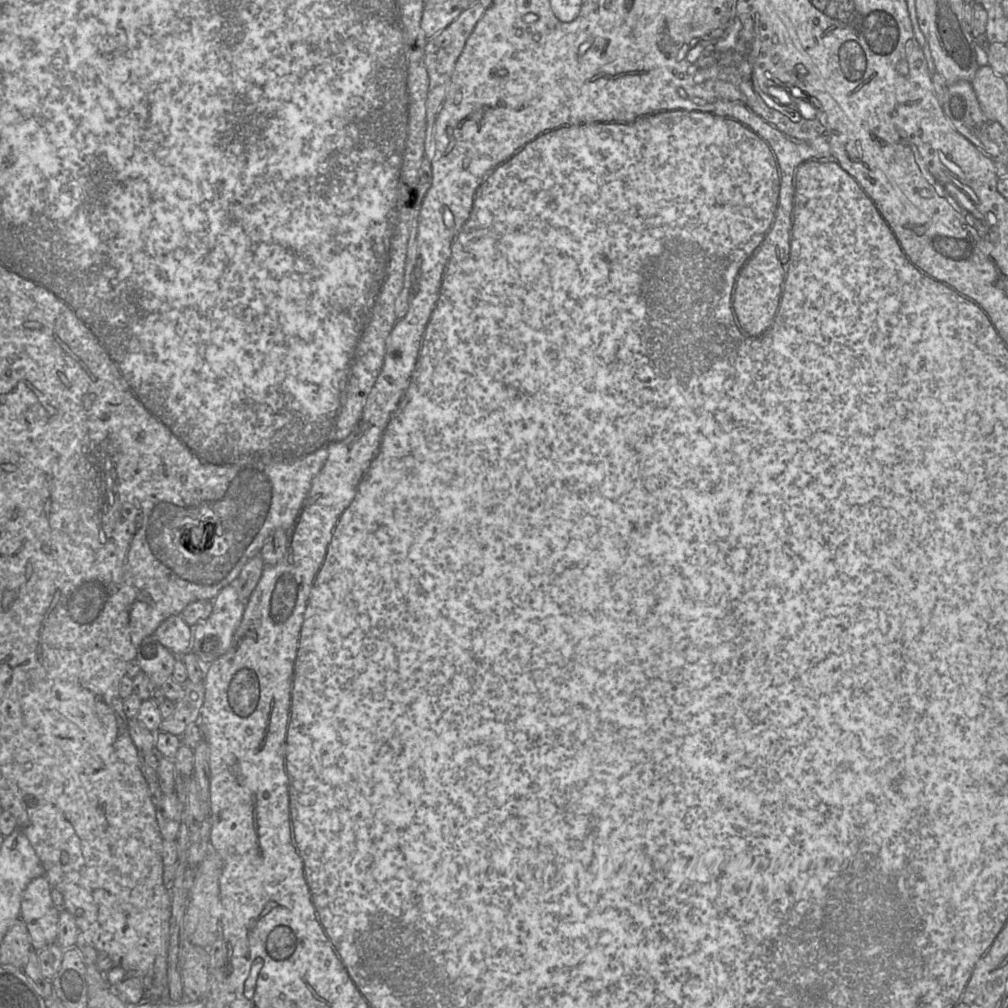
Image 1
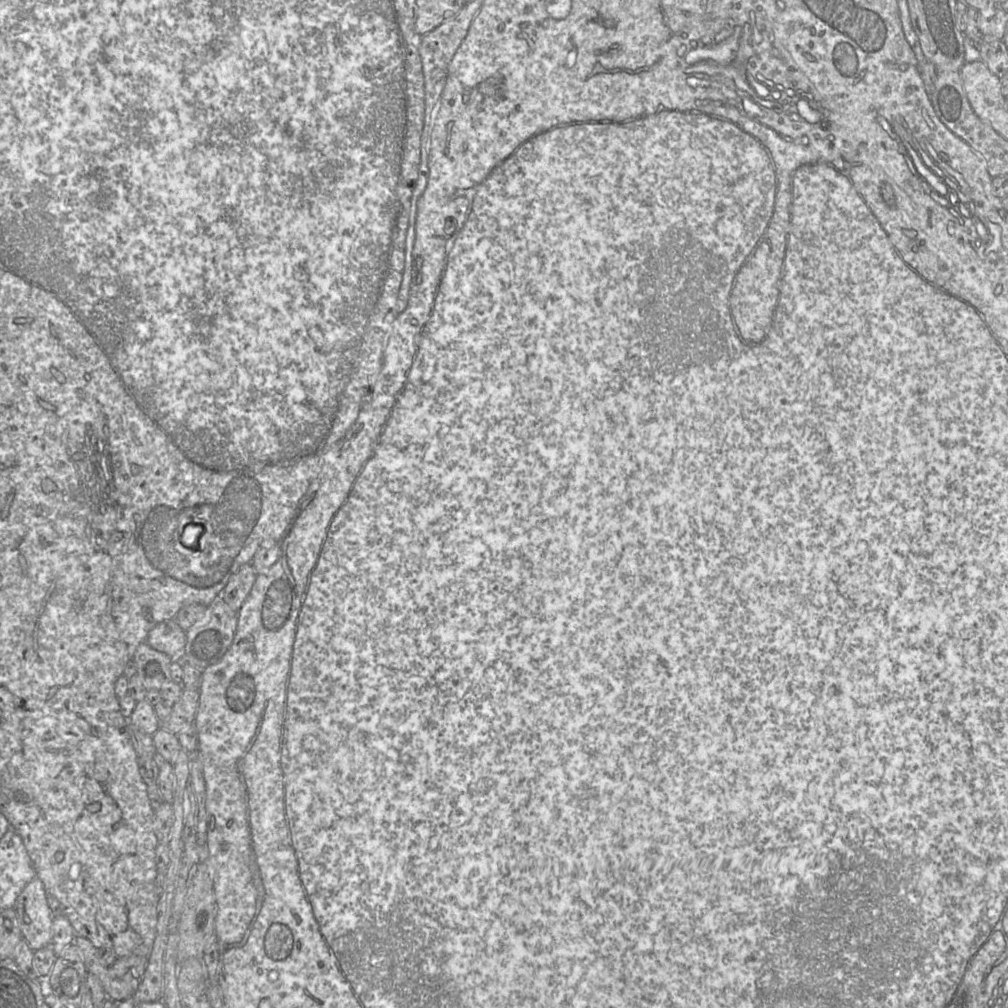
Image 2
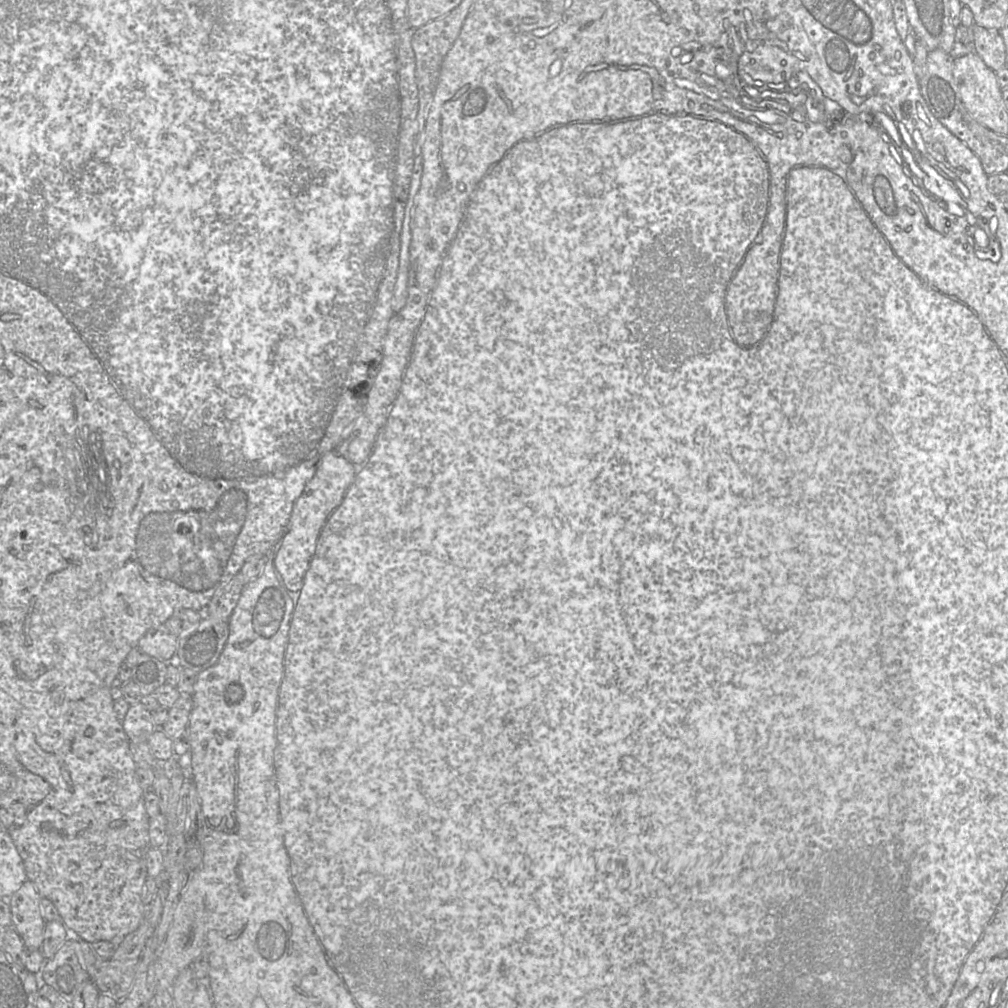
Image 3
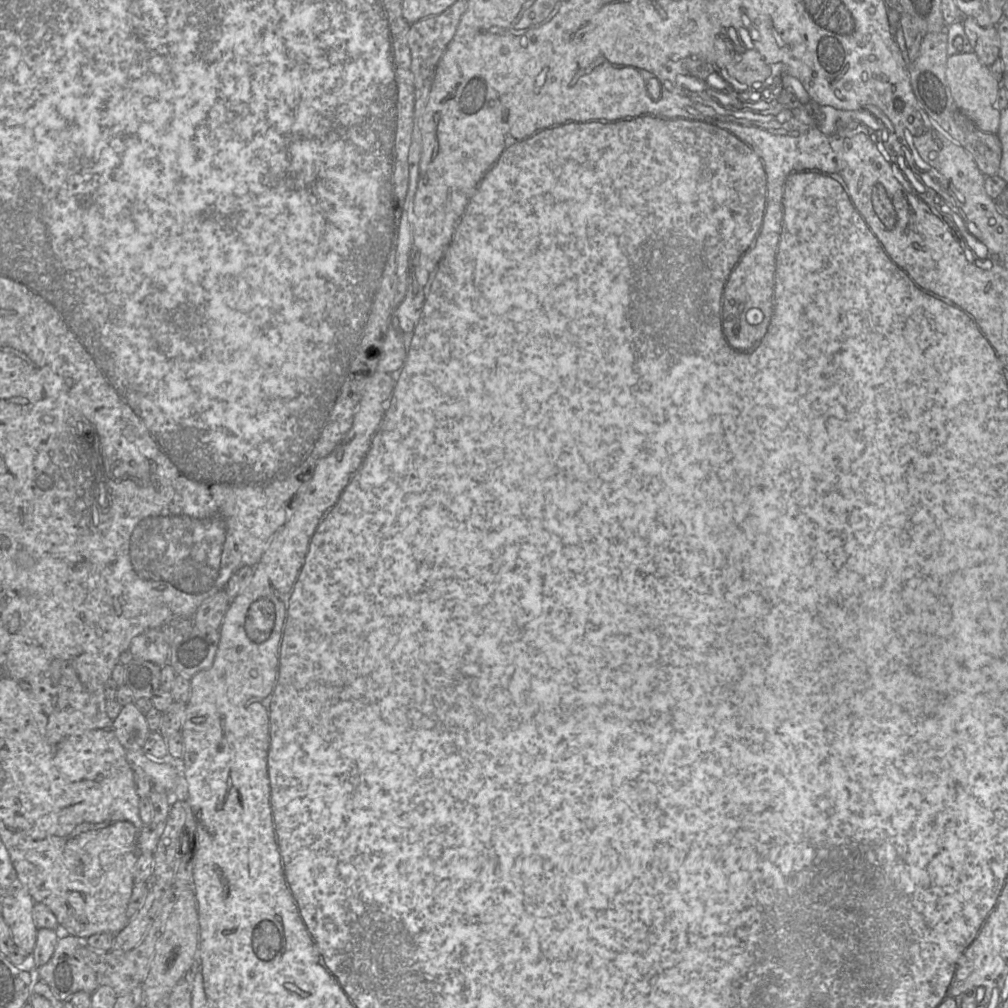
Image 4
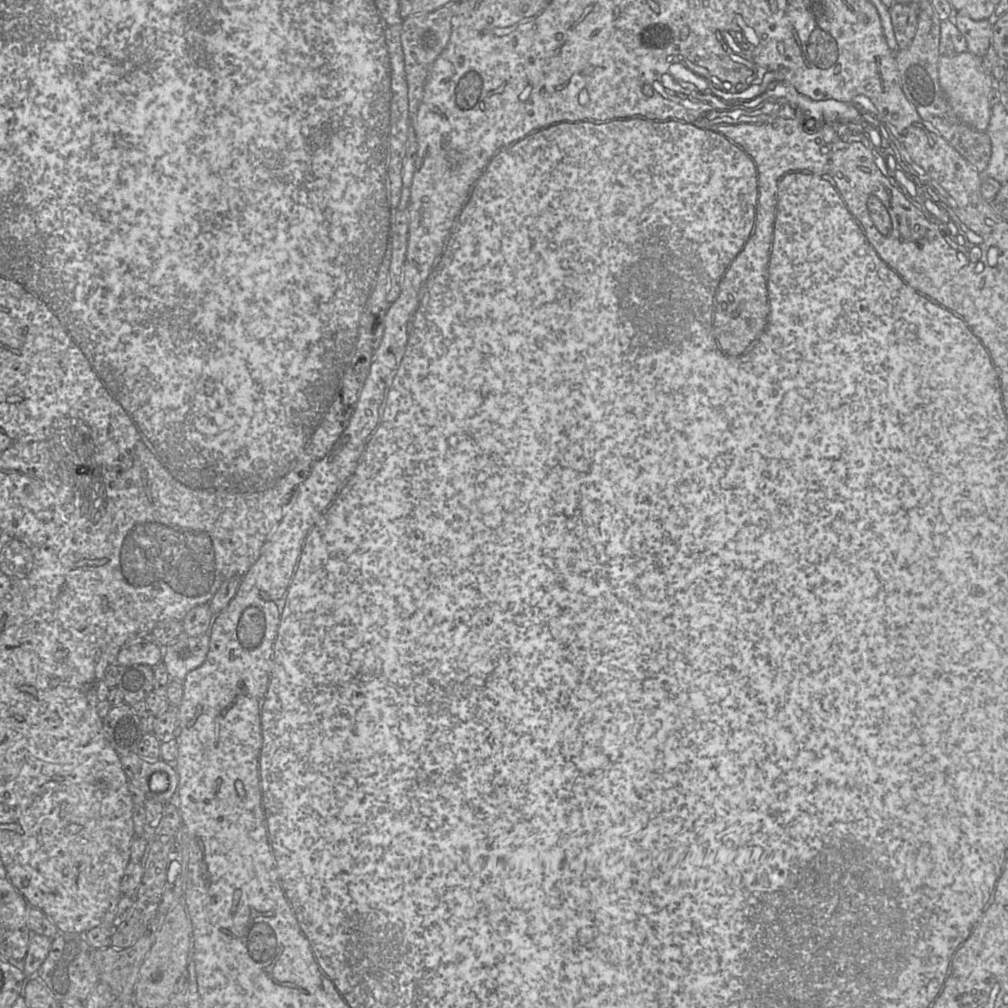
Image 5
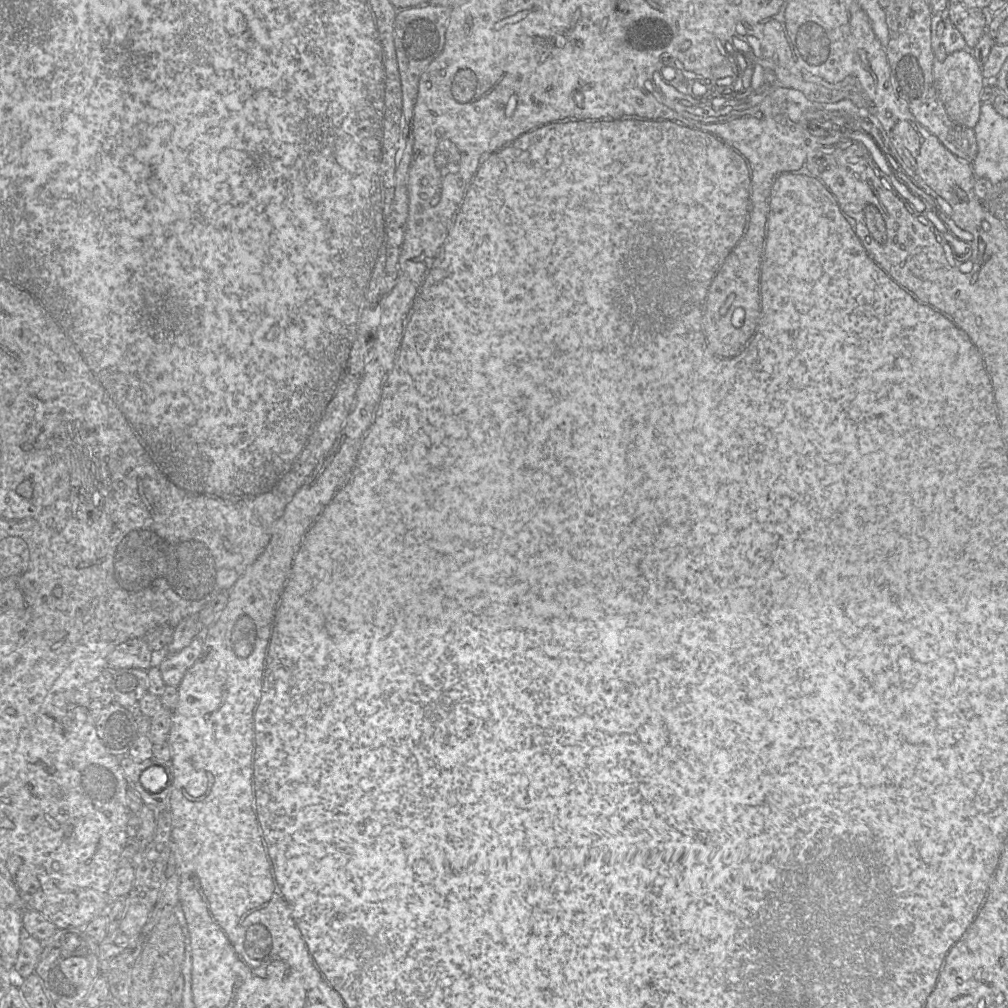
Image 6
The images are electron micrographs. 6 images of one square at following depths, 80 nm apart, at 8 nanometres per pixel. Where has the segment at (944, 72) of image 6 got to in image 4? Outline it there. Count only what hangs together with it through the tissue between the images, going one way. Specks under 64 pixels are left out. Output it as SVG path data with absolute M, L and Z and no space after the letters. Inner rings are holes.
M966 52L948 56L946 80L954 101L961 112L981 131L997 134L1001 111L996 106L996 98L1001 85L977 55L974 52Z

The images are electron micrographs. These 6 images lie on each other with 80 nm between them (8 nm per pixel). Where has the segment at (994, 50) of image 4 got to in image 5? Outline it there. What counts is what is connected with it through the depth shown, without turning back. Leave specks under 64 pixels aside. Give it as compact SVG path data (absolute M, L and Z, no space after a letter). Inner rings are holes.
M955 11L948 20L952 21L964 36L968 52L982 58L992 44L992 28L998 18L1000 17L976 21Z

